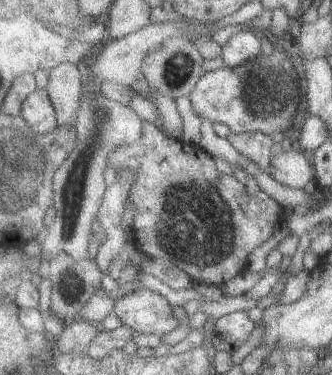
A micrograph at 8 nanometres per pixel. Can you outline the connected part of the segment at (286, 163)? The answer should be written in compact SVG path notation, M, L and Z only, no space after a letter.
M283 151L273 158L270 174L280 183L294 189L309 189L316 185L316 168L305 153Z

